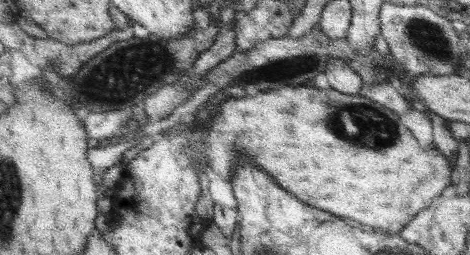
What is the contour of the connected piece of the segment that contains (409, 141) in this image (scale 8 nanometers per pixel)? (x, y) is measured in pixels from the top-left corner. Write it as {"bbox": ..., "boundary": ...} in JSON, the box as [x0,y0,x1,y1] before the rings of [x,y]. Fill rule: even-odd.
{"bbox":[208,85,452,231],"boundary":[[[304,85],[283,86],[258,95],[240,92],[222,102],[220,111],[212,115],[208,123],[212,123],[210,165],[222,179],[231,183],[232,165],[238,153],[252,153],[252,157],[256,157],[256,161],[260,161],[280,185],[288,185],[288,189],[292,189],[302,201],[308,201],[308,205],[316,205],[316,209],[330,211],[338,217],[342,213],[342,217],[370,225],[370,229],[382,225],[390,231],[400,231],[452,183],[450,162],[438,148],[420,146],[395,111],[360,94]]]}

